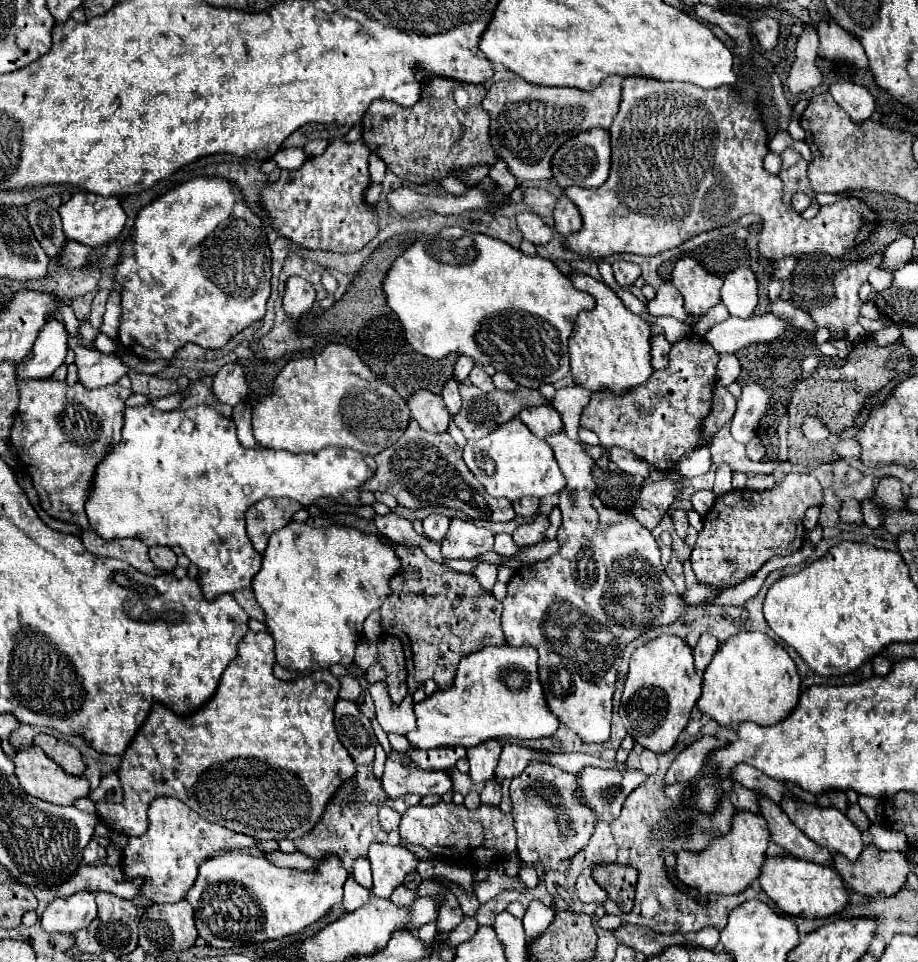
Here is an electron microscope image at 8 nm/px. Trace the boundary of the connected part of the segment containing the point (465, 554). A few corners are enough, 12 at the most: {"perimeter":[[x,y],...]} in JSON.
{"perimeter":[[452,519],[440,543],[444,559],[474,559],[492,551],[494,533]]}

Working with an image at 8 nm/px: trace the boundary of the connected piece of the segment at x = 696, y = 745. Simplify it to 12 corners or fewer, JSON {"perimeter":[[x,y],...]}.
{"perimeter":[[714,735],[688,745],[666,771],[664,783],[686,783],[706,757],[726,745]]}

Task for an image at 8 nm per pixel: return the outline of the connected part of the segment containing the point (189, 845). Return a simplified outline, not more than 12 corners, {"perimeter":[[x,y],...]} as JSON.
{"perimeter":[[172,797],[122,853],[142,897],[178,903],[198,867],[254,837],[214,825]]}

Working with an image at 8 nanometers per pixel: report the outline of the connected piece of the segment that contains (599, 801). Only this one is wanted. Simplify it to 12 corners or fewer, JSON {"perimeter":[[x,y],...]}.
{"perimeter":[[584,767],[578,791],[596,817],[620,815],[646,775]]}

